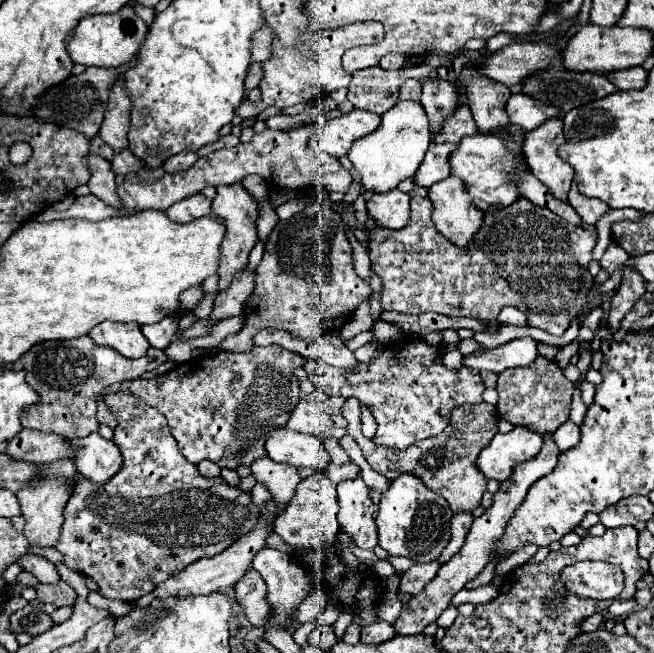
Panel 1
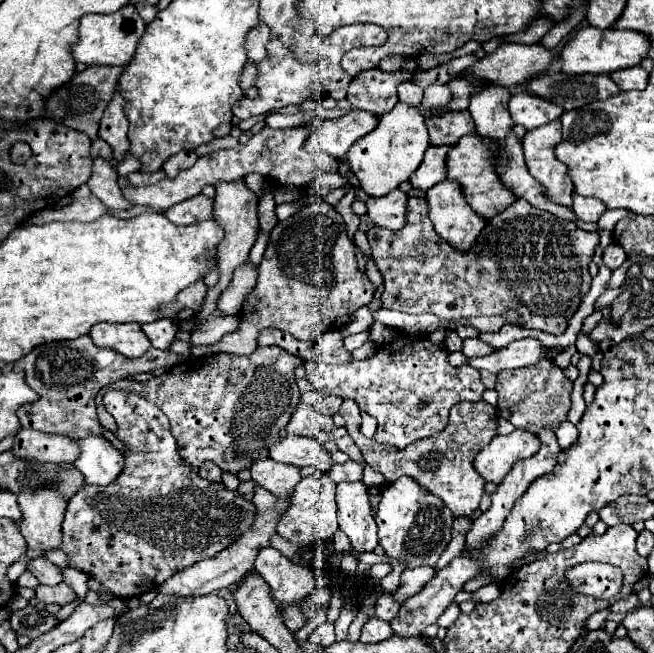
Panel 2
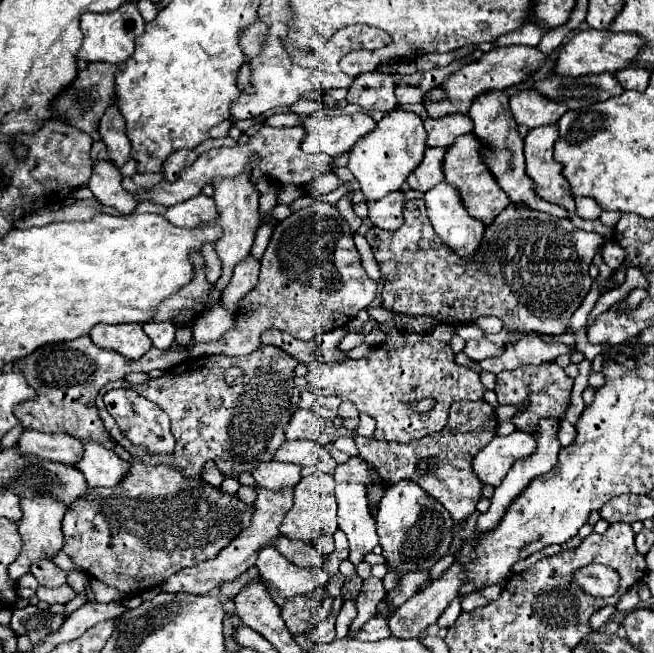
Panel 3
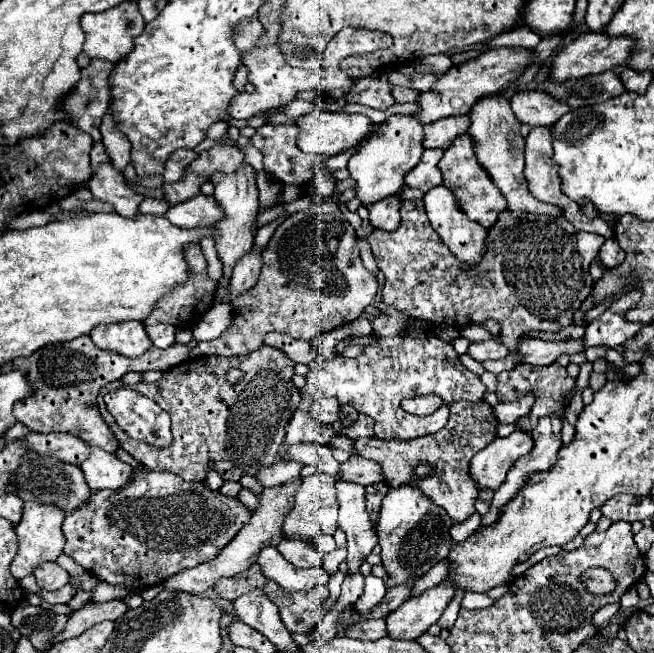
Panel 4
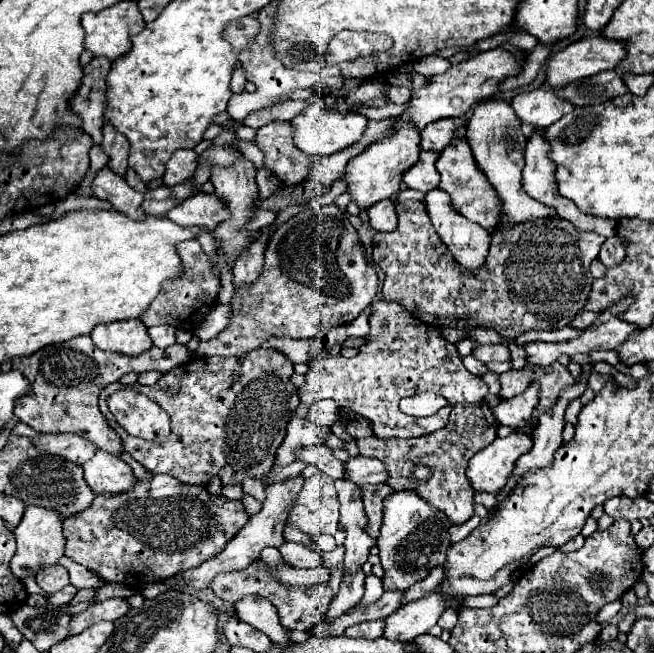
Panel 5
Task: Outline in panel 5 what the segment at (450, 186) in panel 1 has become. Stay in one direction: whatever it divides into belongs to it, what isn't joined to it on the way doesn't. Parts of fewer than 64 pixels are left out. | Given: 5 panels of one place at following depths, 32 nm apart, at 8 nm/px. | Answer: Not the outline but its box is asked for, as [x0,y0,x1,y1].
[426,188,490,272]

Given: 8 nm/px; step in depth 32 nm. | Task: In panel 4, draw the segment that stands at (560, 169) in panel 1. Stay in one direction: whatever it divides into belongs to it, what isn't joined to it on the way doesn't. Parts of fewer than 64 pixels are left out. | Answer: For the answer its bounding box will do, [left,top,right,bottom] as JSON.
[524,128,614,238]

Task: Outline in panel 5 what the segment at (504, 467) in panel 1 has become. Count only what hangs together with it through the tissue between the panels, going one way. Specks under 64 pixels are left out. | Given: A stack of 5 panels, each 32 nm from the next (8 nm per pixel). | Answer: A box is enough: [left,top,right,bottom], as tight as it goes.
[466,432,532,494]

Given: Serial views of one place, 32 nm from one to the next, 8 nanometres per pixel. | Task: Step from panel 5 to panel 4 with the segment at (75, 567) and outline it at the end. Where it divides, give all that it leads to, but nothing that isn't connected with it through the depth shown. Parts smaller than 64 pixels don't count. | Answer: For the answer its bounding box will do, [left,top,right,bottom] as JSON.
[56,554,99,592]

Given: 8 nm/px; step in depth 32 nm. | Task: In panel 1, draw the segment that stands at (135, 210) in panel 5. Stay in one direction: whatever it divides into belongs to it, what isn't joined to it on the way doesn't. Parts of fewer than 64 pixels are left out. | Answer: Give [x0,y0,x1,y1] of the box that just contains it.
[88,156,122,208]

